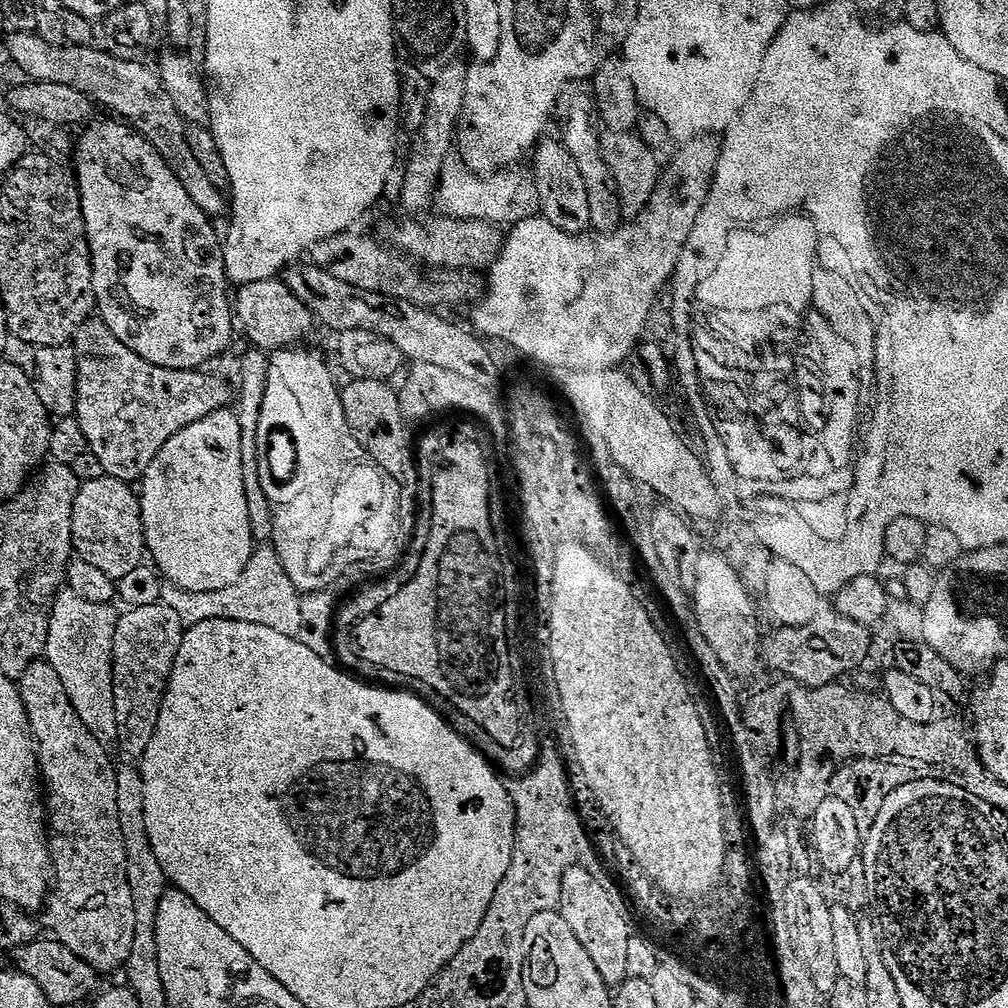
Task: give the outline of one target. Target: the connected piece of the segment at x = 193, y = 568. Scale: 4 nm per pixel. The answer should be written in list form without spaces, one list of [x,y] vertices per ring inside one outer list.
[[[232,410],[215,412],[186,426],[186,430],[178,430],[178,434],[158,450],[154,462],[150,462],[144,471],[140,486],[138,495],[140,517],[144,519],[144,543],[167,583],[169,580],[177,584],[181,593],[195,594],[223,590],[242,578],[242,570],[245,570],[254,551],[254,541],[249,492],[244,487],[240,420]]]

